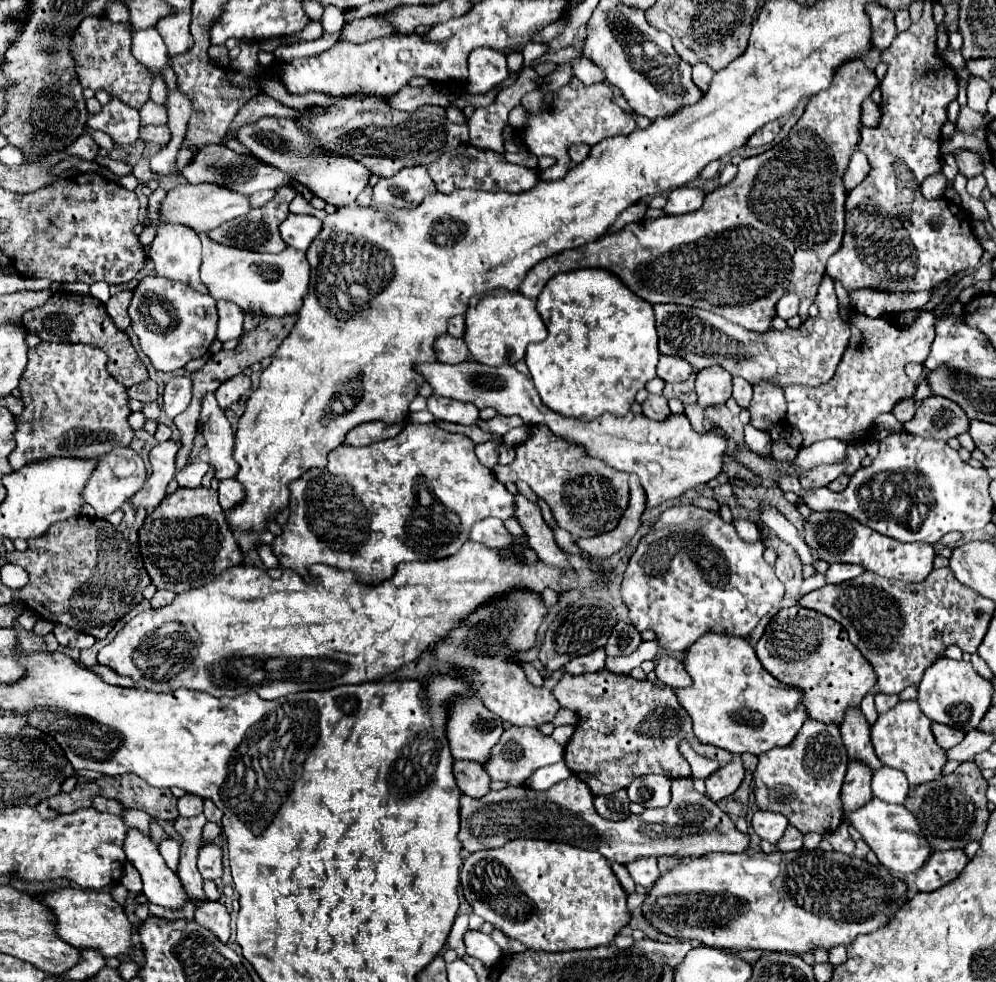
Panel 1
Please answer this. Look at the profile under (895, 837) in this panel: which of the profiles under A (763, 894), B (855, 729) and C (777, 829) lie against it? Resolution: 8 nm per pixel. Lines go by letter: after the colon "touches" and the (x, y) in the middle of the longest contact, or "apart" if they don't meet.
A: touches (891, 872)
B: apart
C: apart

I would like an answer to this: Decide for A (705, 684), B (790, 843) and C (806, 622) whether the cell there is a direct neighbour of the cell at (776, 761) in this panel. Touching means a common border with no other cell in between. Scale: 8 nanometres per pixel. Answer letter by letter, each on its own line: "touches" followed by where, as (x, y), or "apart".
A: touches (785, 745)
B: touches (796, 828)
C: touches (823, 721)

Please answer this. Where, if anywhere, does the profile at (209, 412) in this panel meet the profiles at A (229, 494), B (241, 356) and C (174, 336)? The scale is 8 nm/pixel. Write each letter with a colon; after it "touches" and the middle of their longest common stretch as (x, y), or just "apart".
A: touches (227, 478)
B: touches (202, 399)
C: apart

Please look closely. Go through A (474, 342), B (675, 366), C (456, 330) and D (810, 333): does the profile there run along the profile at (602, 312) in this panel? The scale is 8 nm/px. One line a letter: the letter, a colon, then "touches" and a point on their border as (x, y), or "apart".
A: touches (545, 327)
B: touches (656, 365)
C: apart
D: touches (656, 330)

